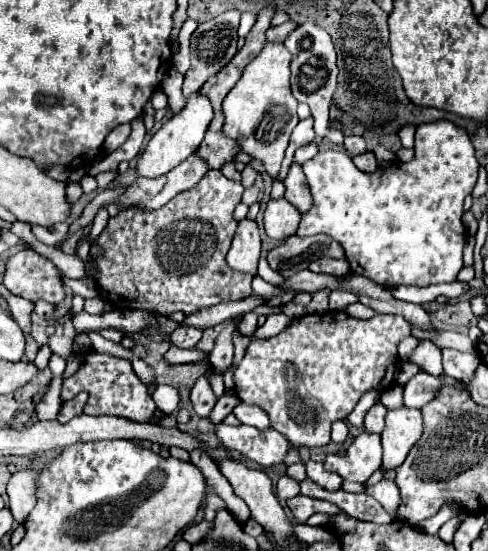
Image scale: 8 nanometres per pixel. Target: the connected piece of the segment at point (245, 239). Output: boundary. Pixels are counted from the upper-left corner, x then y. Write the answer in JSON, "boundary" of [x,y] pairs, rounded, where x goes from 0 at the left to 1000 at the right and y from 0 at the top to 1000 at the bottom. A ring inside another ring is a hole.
{"boundary":[[[496,397],[475,434],[475,448],[463,463],[463,477],[484,492],[529,499],[529,470],[533,470],[529,408],[525,401]]]}

